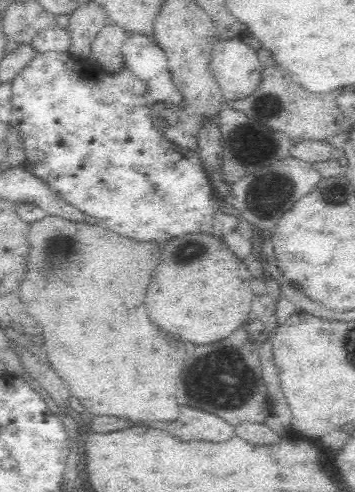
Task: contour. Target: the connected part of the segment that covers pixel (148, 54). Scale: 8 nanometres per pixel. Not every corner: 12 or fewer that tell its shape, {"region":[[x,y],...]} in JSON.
{"region":[[126,31],[125,68],[143,82],[167,70],[155,38]]}

